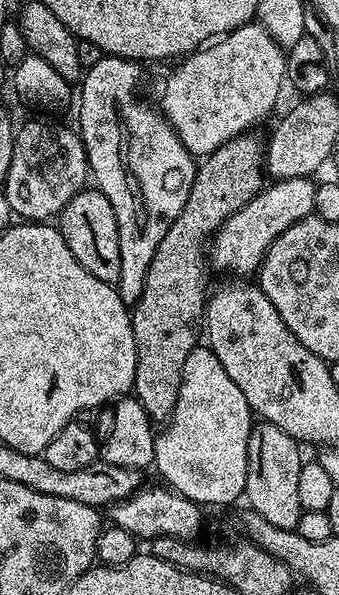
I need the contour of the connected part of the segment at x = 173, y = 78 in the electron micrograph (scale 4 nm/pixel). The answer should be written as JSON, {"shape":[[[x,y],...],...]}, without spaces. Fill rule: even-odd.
{"shape":[[[249,22],[235,28],[191,53],[164,80],[164,93],[160,96],[159,111],[164,113],[168,124],[176,131],[186,150],[197,158],[203,158],[218,150],[236,136],[243,136],[255,124],[260,124],[276,108],[280,100],[280,87],[285,87],[288,61],[285,49],[274,42],[271,34],[258,22]]]}

